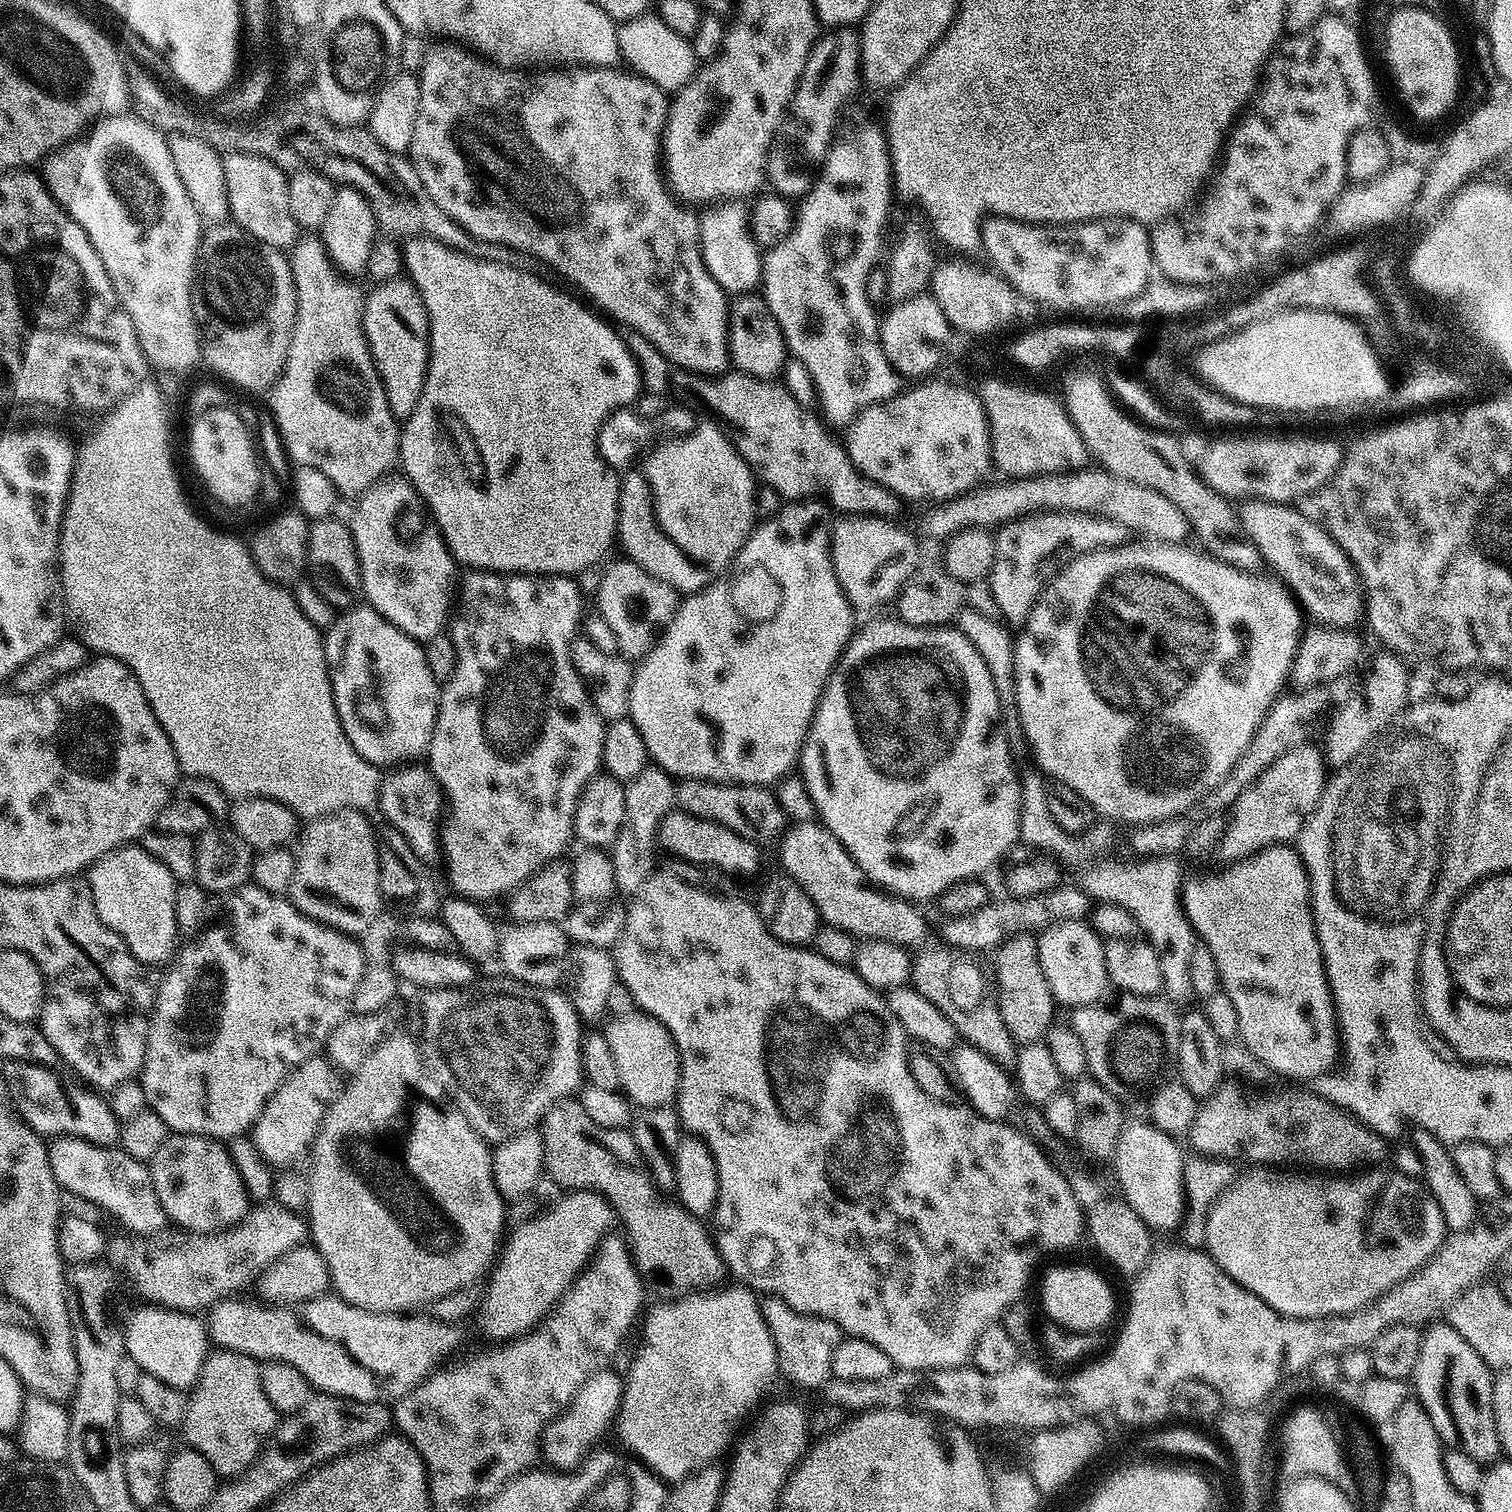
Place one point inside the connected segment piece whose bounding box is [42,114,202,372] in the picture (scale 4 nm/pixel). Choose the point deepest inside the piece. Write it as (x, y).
(117, 181)

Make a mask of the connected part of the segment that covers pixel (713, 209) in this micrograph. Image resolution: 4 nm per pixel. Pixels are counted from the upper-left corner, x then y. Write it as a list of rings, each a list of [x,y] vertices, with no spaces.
[[[717,202],[705,207],[700,216],[700,249],[706,270],[729,294],[752,294],[762,284],[764,256],[750,234],[748,210],[744,202]]]

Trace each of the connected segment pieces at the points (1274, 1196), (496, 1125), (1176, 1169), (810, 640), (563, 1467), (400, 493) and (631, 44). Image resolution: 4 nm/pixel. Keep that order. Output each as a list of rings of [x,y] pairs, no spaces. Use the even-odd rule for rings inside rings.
[[[1252,1166],[1247,1169],[1249,1172],[1239,1173],[1238,1178],[1233,1179],[1232,1183],[1228,1185],[1226,1191],[1222,1192],[1218,1199],[1212,1204],[1208,1210],[1207,1216],[1204,1218],[1204,1242],[1203,1247],[1206,1249],[1209,1256],[1215,1264],[1223,1270],[1226,1274],[1230,1274],[1230,1278],[1234,1278],[1234,1282],[1238,1282],[1246,1290],[1250,1290],[1258,1298],[1262,1298],[1262,1302],[1266,1302],[1276,1312],[1280,1312],[1283,1316],[1343,1316],[1345,1312],[1357,1312],[1358,1309],[1364,1308],[1367,1304],[1371,1304],[1376,1299],[1377,1295],[1382,1292],[1387,1292],[1388,1289],[1399,1284],[1401,1279],[1405,1276],[1410,1276],[1417,1272],[1422,1265],[1430,1259],[1441,1244],[1446,1239],[1446,1229],[1444,1227],[1444,1219],[1442,1218],[1442,1210],[1438,1210],[1438,1202],[1434,1202],[1432,1195],[1428,1193],[1427,1187],[1420,1180],[1411,1180],[1399,1174],[1391,1174],[1392,1176],[1384,1177],[1380,1170],[1364,1170],[1359,1174],[1313,1174],[1308,1170],[1281,1170],[1276,1166]]]
[[[484,980],[467,988],[433,988],[423,993],[424,1001],[420,1004],[420,1036],[418,1043],[421,1053],[436,1080],[444,1087],[453,1104],[463,1112],[470,1126],[486,1142],[499,1142],[518,1134],[527,1128],[536,1128],[543,1121],[544,1115],[559,1100],[567,1100],[581,1087],[584,1067],[582,1066],[582,1021],[568,1001],[567,995],[556,988],[539,988],[524,984],[520,980]]]
[[[1151,1122],[1125,1123],[1120,1132],[1116,1152],[1110,1161],[1116,1167],[1116,1180],[1120,1183],[1119,1195],[1146,1222],[1153,1233],[1172,1232],[1184,1223],[1184,1165],[1186,1156],[1180,1153],[1177,1137],[1158,1130]]]
[[[809,498],[789,503],[781,507],[777,516],[763,521],[741,546],[740,553],[727,571],[700,591],[685,595],[677,603],[674,618],[660,635],[655,646],[648,651],[647,656],[639,661],[632,678],[628,716],[634,722],[634,726],[638,726],[638,734],[642,734],[642,742],[646,742],[649,757],[669,776],[686,780],[717,780],[719,784],[772,786],[797,767],[800,751],[804,748],[804,739],[812,724],[812,716],[820,704],[820,695],[824,693],[828,677],[831,676],[837,660],[844,655],[844,650],[854,635],[854,609],[849,604],[832,565],[828,512],[830,513],[830,508],[827,503]]]
[[[609,1366],[598,1370],[598,1374],[590,1374],[590,1378],[582,1382],[578,1394],[574,1394],[572,1401],[564,1407],[564,1411],[544,1427],[542,1456],[552,1463],[549,1465],[555,1471],[570,1472],[579,1468],[593,1451],[594,1446],[601,1443],[599,1440],[607,1432],[609,1435],[610,1429],[615,1425],[624,1397],[625,1377],[621,1373],[619,1376],[614,1369],[615,1367]]]
[[[385,474],[355,501],[350,527],[354,546],[360,563],[360,577],[364,583],[363,595],[367,603],[382,618],[390,621],[413,640],[421,642],[441,635],[450,620],[454,608],[454,597],[458,592],[458,561],[448,549],[448,543],[424,500],[416,493],[416,487],[403,474]]]
[[[659,18],[625,20],[617,27],[616,33],[620,55],[626,64],[628,60],[627,67],[669,94],[679,92],[698,71],[698,61],[689,37],[674,34],[674,30],[670,30],[670,26]]]

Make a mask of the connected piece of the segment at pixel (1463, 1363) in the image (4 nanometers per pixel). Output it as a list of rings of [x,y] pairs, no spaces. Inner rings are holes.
[[[1432,1322],[1423,1329],[1420,1337],[1420,1349],[1418,1350],[1418,1362],[1414,1366],[1410,1377],[1411,1387],[1414,1389],[1415,1399],[1419,1400],[1420,1405],[1426,1410],[1426,1414],[1430,1414],[1430,1422],[1432,1429],[1440,1435],[1441,1441],[1448,1448],[1457,1448],[1466,1454],[1470,1454],[1470,1458],[1474,1458],[1480,1464],[1485,1466],[1491,1465],[1493,1462],[1499,1461],[1502,1456],[1500,1439],[1496,1433],[1496,1423],[1494,1422],[1494,1410],[1492,1409],[1492,1381],[1494,1379],[1493,1369],[1486,1366],[1486,1362],[1482,1362],[1482,1358],[1478,1358],[1478,1354],[1474,1354],[1474,1349],[1470,1346],[1470,1342],[1466,1342],[1466,1338],[1462,1338],[1462,1334],[1458,1334],[1458,1330],[1454,1330],[1454,1326],[1450,1326],[1446,1322]]]

